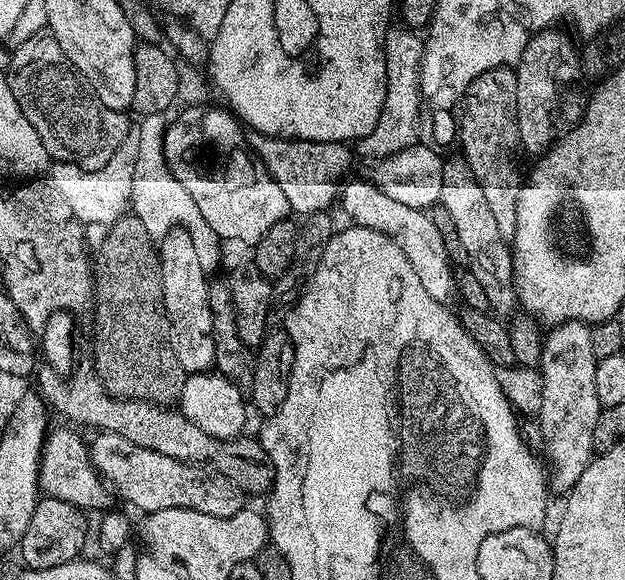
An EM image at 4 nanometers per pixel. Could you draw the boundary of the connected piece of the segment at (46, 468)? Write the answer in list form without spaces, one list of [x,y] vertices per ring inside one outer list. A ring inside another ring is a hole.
[[[67,425],[62,426],[56,431],[55,428],[48,430],[43,442],[39,465],[39,486],[42,494],[71,503],[88,512],[99,510],[102,512],[104,509],[110,508],[113,492],[110,486],[103,482],[103,478],[96,471],[95,466],[91,464],[88,444],[85,439],[83,443],[82,437],[78,435],[78,433],[80,434],[78,430]]]

